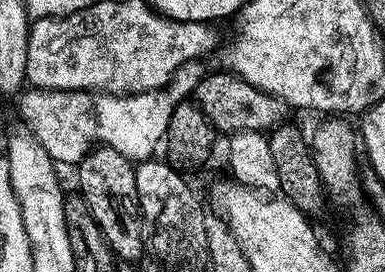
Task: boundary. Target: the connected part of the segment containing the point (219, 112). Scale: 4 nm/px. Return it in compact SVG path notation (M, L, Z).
M231 70L225 72L213 72L202 76L197 87L193 89L191 96L208 118L211 126L218 133L232 134L234 132L263 132L279 127L286 123L287 105L278 96L267 94L243 77L237 76Z

